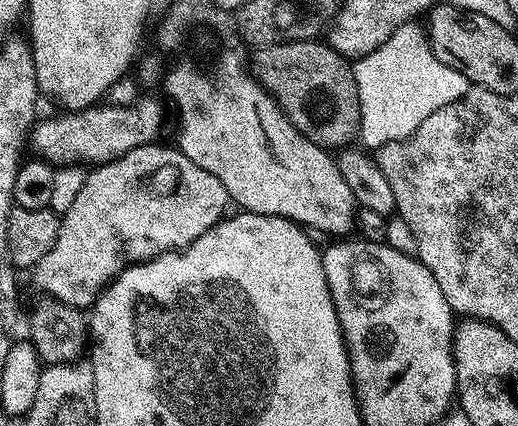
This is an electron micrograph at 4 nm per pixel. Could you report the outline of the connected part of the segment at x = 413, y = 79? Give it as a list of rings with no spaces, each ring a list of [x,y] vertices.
[[[417,22],[399,26],[383,46],[360,57],[352,67],[361,112],[359,140],[369,150],[380,150],[385,144],[409,139],[423,118],[435,114],[439,106],[455,102],[455,98],[471,87],[469,79],[459,70],[433,57],[426,31]]]

